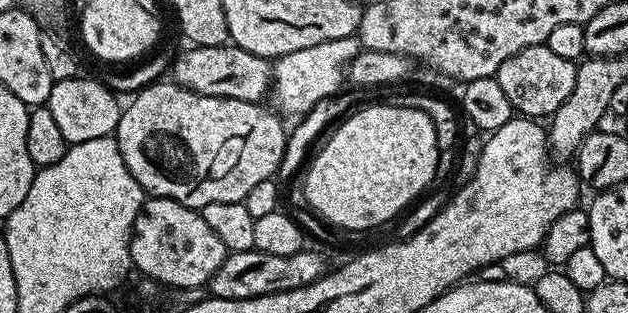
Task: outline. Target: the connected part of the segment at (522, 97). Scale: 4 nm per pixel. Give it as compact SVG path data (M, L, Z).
M547 44L523 48L523 52L515 52L511 60L503 60L495 75L499 88L503 88L507 100L511 100L514 111L518 115L534 120L548 119L571 96L571 88L575 88L577 62L563 60Z

